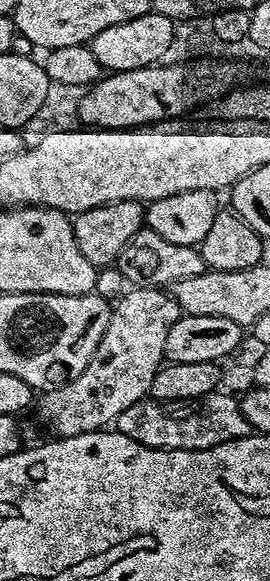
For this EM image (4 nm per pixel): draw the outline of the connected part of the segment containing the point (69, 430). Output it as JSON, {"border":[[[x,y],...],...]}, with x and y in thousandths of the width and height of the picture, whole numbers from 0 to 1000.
{"border":[[[615,497],[474,501],[441,522],[415,525],[396,570],[374,578],[330,627],[315,627],[315,640],[237,664],[170,673],[141,687],[144,719],[189,726],[204,754],[267,754],[407,735],[478,695],[526,692],[559,676],[567,647],[611,623],[611,578],[626,578],[626,565],[670,546],[670,535]]]}

